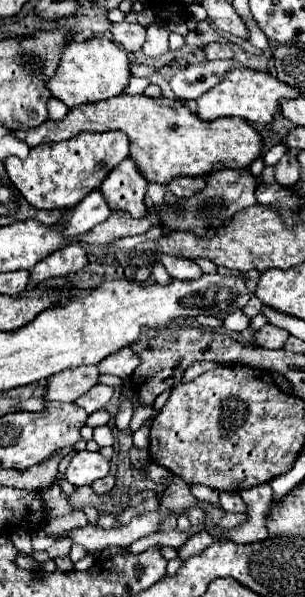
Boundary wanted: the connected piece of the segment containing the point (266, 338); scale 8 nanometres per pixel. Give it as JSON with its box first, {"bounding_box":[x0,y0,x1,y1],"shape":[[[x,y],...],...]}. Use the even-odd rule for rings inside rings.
{"bounding_box":[254,323,288,349],"shape":[[[266,323],[262,329],[258,329],[254,333],[254,343],[264,349],[280,349],[280,347],[284,347],[286,339],[288,339],[288,331],[278,329],[272,323]]]}

